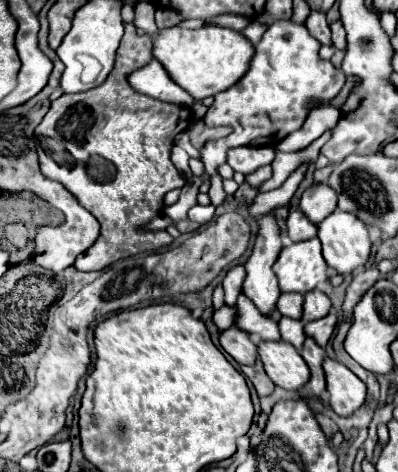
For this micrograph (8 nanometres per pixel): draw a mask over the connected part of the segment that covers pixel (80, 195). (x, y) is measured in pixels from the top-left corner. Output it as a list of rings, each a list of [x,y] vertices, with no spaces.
[[[124,24],[116,64],[108,80],[88,92],[60,96],[36,126],[42,174],[64,184],[100,222],[98,240],[74,262],[74,266],[84,272],[102,270],[140,252],[160,250],[174,240],[168,232],[140,232],[140,226],[164,214],[166,192],[186,184],[170,160],[170,148],[172,136],[192,122],[192,110],[148,98],[130,88],[126,76],[150,60],[152,36],[138,36],[132,24]]]

